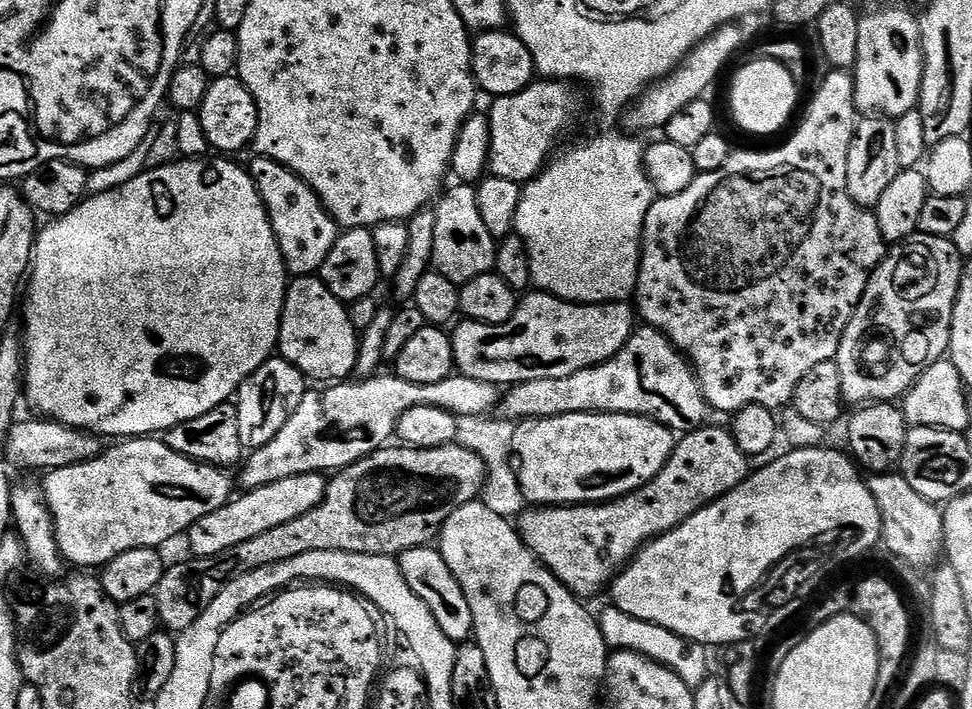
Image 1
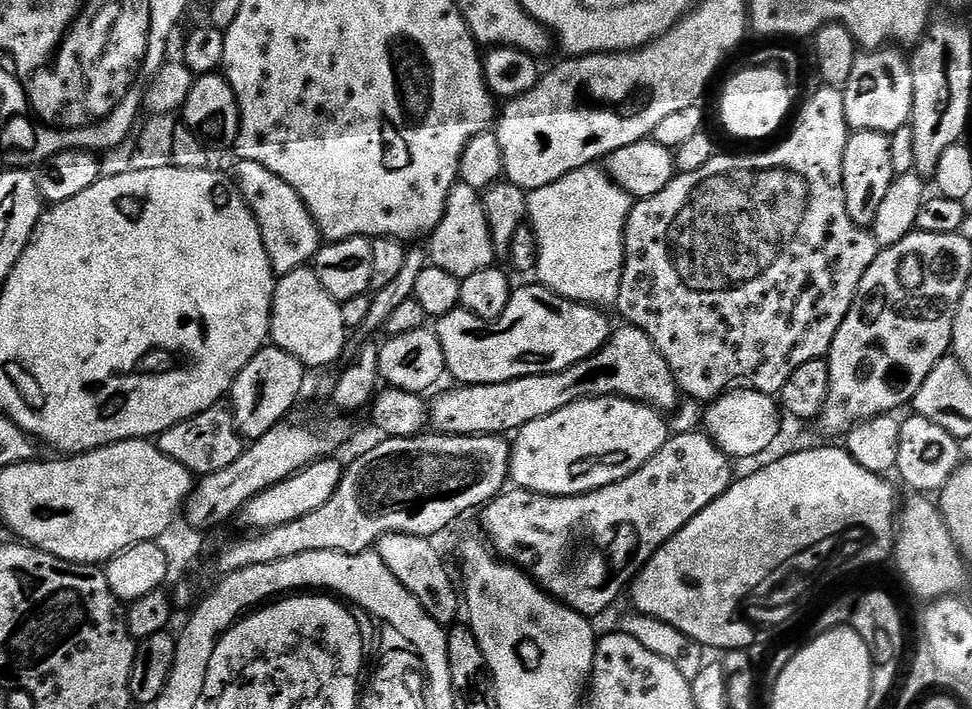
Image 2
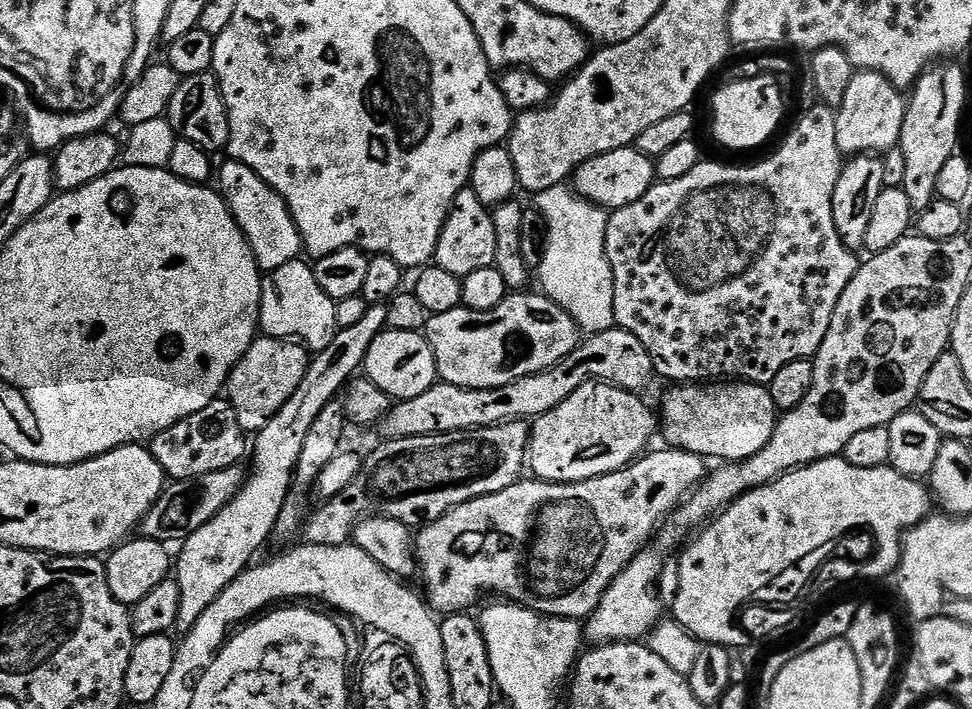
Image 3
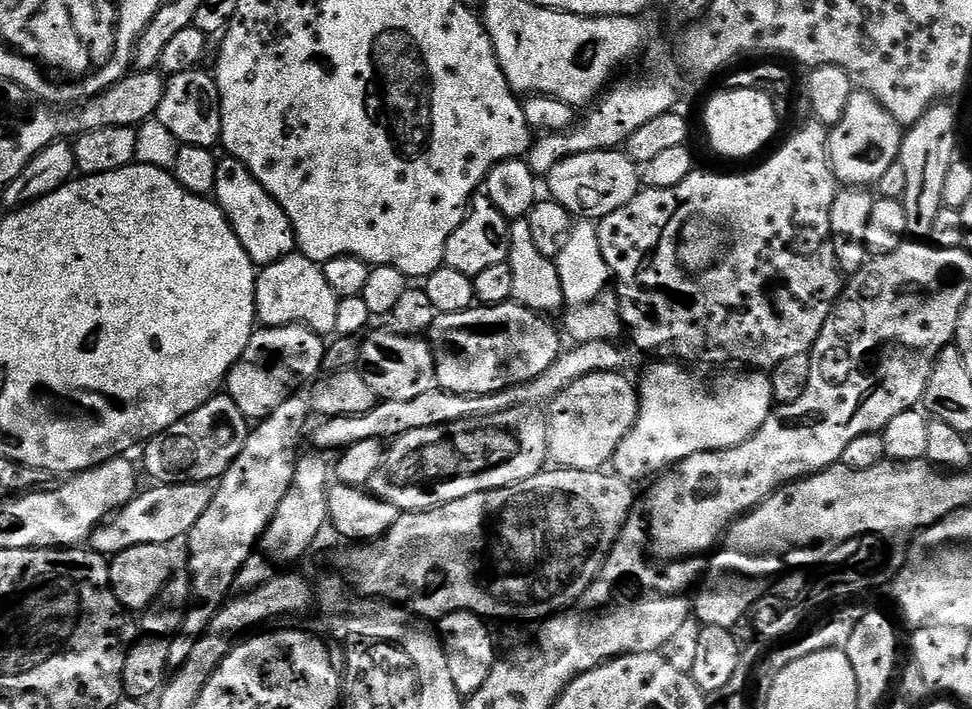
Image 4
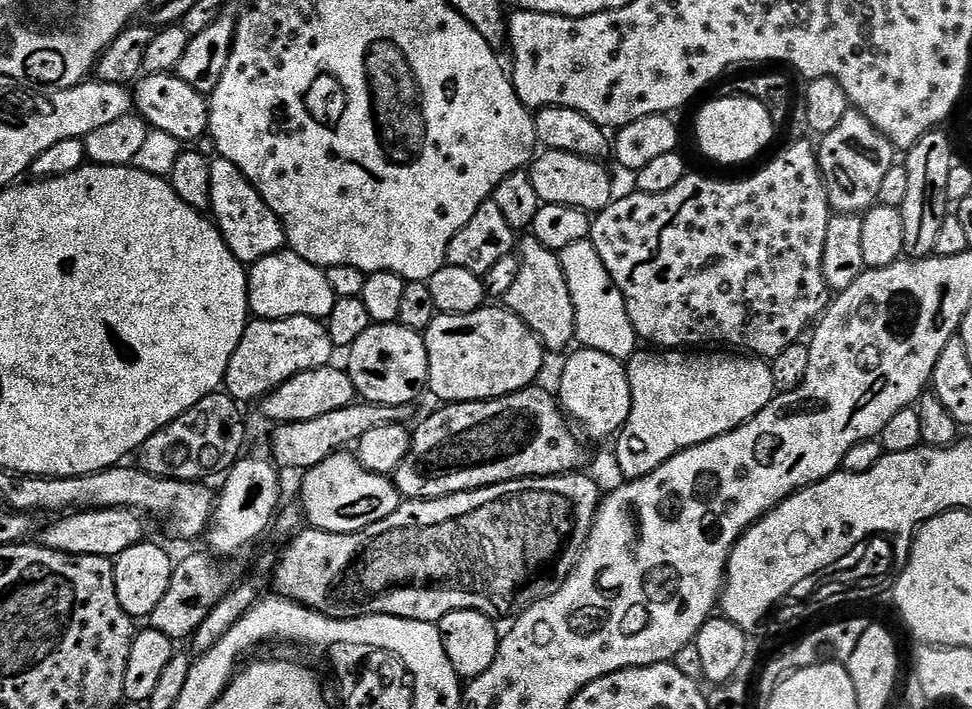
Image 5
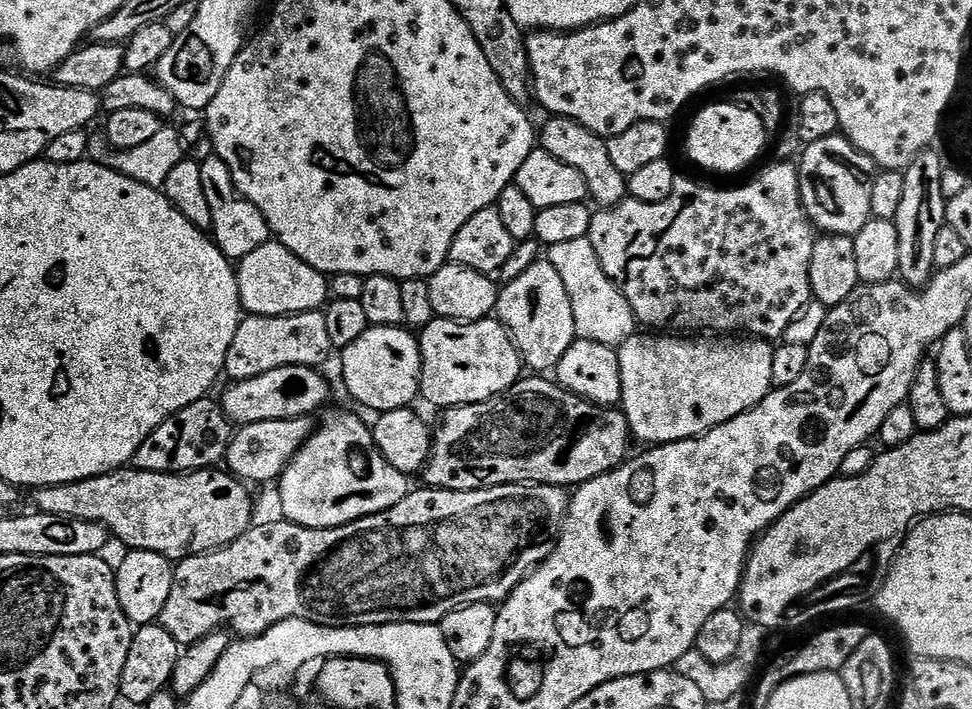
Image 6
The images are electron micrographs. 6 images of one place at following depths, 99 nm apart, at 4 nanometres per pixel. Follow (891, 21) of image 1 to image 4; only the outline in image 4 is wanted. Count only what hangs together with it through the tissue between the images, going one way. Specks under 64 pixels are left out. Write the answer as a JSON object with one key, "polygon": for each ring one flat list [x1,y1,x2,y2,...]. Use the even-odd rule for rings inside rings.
{"polygon":[[853,91,849,104,846,106,846,114,842,114,842,122,838,122,828,133,828,153,830,154,830,166,836,175,836,183,850,188,862,188,874,186,886,169,898,163,900,158,900,141,902,128,894,122,894,118,868,92]]}

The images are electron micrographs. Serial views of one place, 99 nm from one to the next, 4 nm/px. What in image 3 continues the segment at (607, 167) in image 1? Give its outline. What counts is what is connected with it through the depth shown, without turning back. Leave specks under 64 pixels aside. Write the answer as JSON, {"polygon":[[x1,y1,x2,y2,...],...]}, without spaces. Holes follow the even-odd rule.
{"polygon":[[567,183,539,193,535,200,535,207,548,223,548,245,538,269,541,284,539,287,543,295,549,296,558,306,562,306,562,310,566,310,574,318,583,333,595,334,617,327,614,314,614,274,606,252,609,213,599,204,591,204,584,197,576,195]]}

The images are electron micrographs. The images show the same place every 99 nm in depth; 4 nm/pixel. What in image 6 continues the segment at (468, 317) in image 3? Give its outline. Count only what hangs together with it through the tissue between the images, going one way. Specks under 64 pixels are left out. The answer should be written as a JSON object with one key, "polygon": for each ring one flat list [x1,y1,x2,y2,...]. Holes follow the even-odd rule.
{"polygon":[[434,319,419,333,420,341,420,396,428,399,436,410,461,408,464,404,486,402,513,388,522,378,522,353,511,332,499,319,475,320,464,324,460,320]]}

